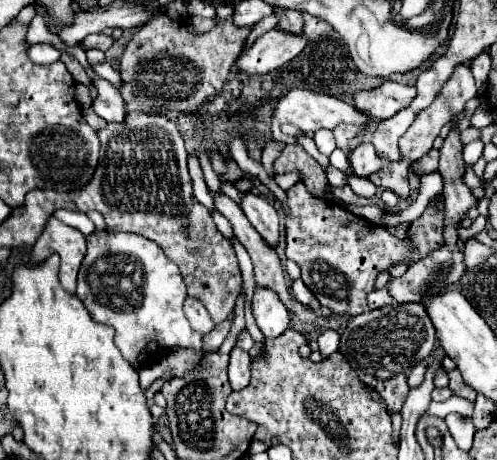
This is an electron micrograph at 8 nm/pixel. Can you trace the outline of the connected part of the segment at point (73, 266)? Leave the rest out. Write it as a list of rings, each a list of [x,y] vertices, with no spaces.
[[[49,219],[43,235],[37,239],[37,243],[33,245],[33,251],[31,251],[31,263],[33,265],[39,265],[43,263],[47,257],[51,257],[51,253],[57,253],[61,257],[61,267],[59,267],[59,281],[63,285],[63,289],[67,293],[75,293],[75,279],[77,279],[77,271],[79,271],[79,265],[85,257],[85,237],[61,223],[59,219]]]

